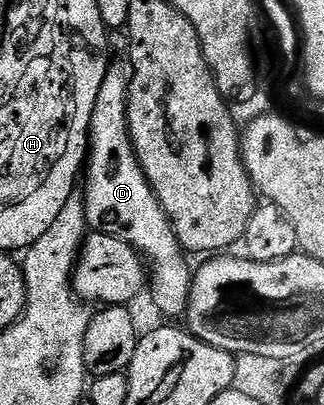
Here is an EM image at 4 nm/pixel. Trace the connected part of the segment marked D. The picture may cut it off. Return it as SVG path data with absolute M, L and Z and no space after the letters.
M130 58L108 62L107 76L101 81L101 93L97 93L97 105L93 109L85 160L87 226L91 231L103 231L125 241L143 256L150 271L149 295L151 291L156 309L167 318L164 320L179 321L187 314L193 271L187 268L188 256L180 247L169 217L149 185L131 144L127 98L132 81Z

